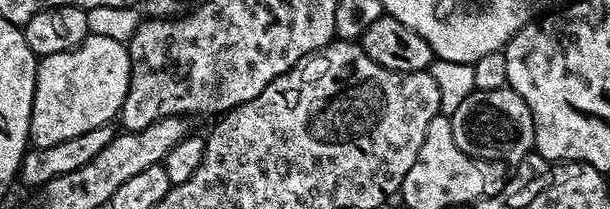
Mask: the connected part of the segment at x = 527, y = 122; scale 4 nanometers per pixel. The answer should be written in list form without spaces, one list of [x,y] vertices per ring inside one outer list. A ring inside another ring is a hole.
[[[509,87],[496,91],[473,89],[450,117],[456,147],[479,162],[522,161],[534,149],[534,120],[528,103]]]

